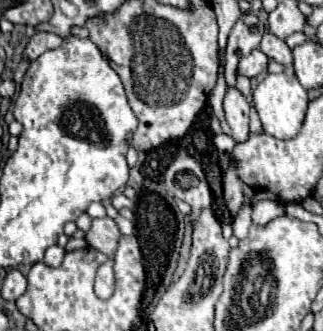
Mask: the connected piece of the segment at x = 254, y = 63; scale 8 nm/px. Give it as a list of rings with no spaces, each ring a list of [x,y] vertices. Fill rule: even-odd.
[[[253,50],[251,54],[243,56],[237,64],[237,72],[241,76],[247,76],[247,78],[255,78],[259,74],[263,74],[267,70],[267,62],[269,58],[261,52],[261,50]]]

